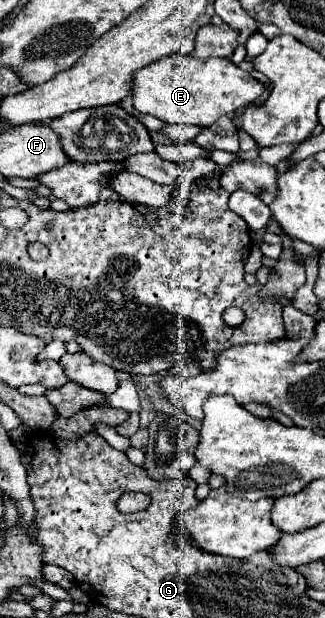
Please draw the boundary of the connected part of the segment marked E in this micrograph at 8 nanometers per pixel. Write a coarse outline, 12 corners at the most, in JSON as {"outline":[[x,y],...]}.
{"outline":[[168,55],[132,75],[136,111],[208,127],[264,85],[228,59]]}

